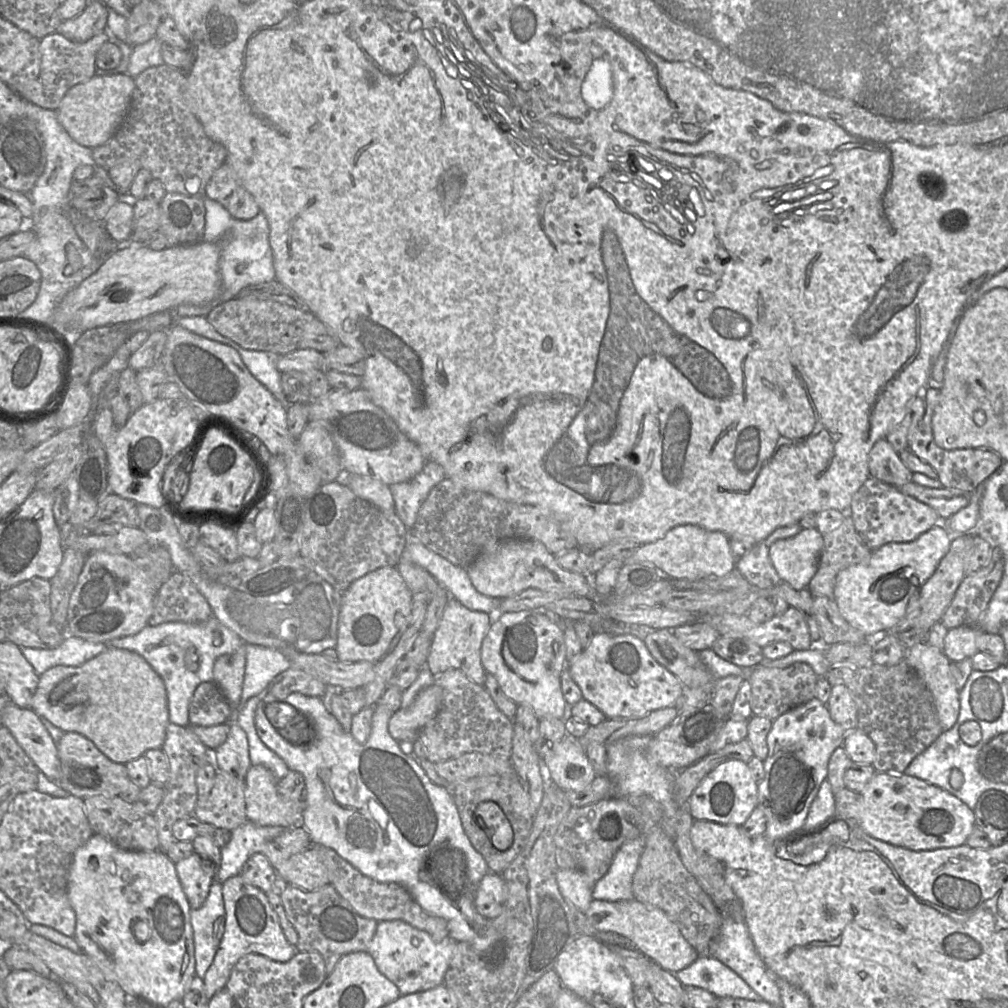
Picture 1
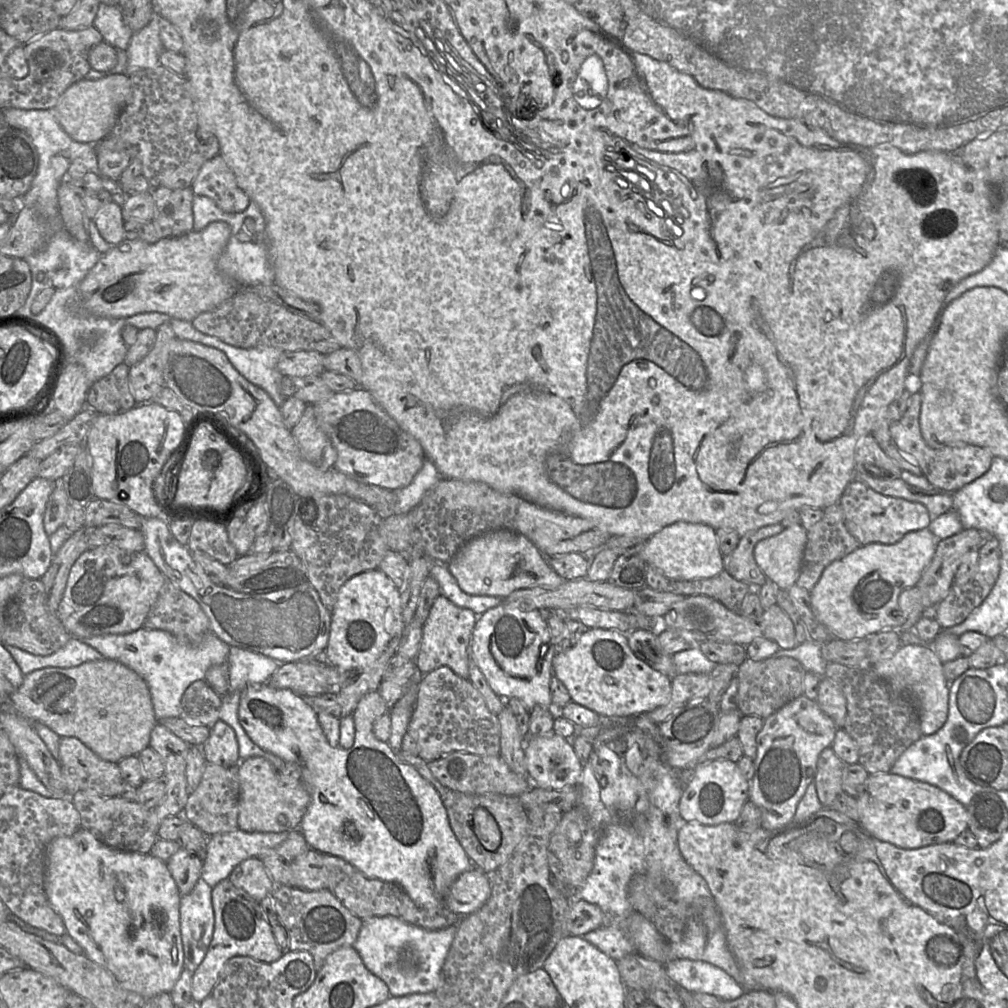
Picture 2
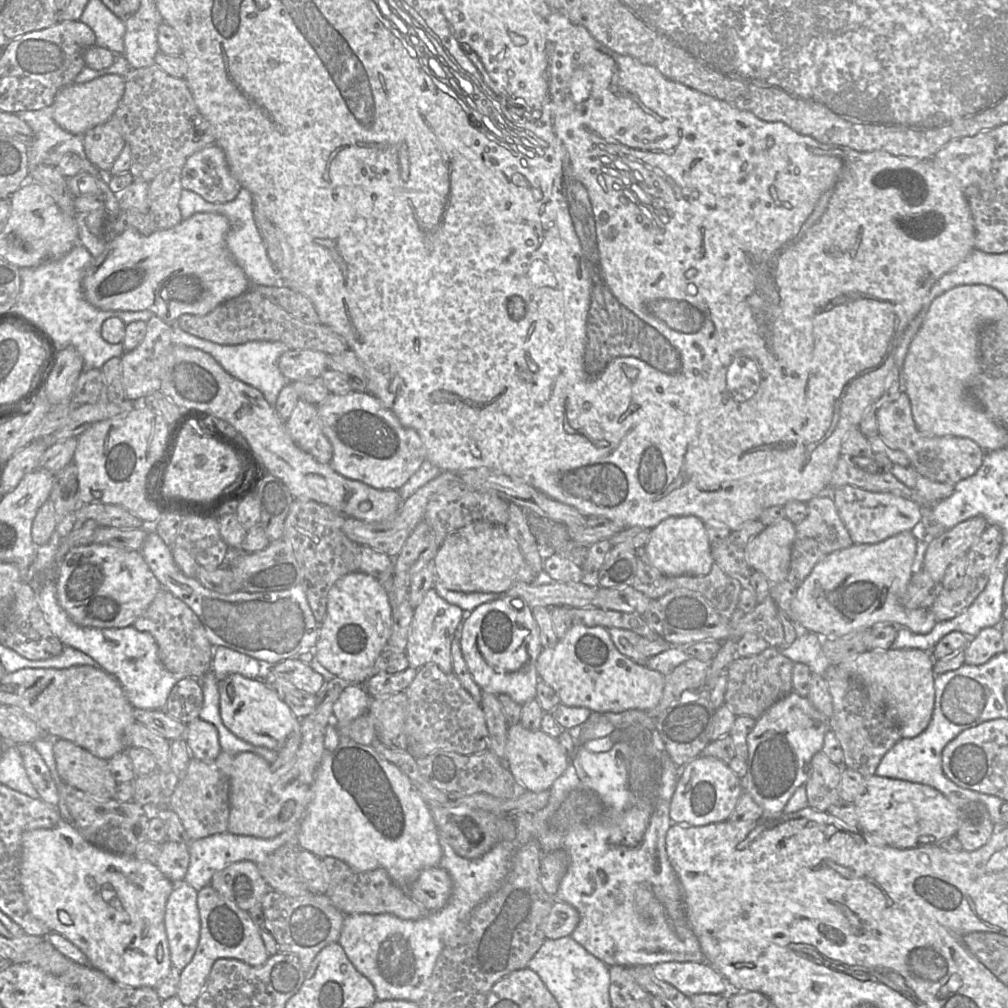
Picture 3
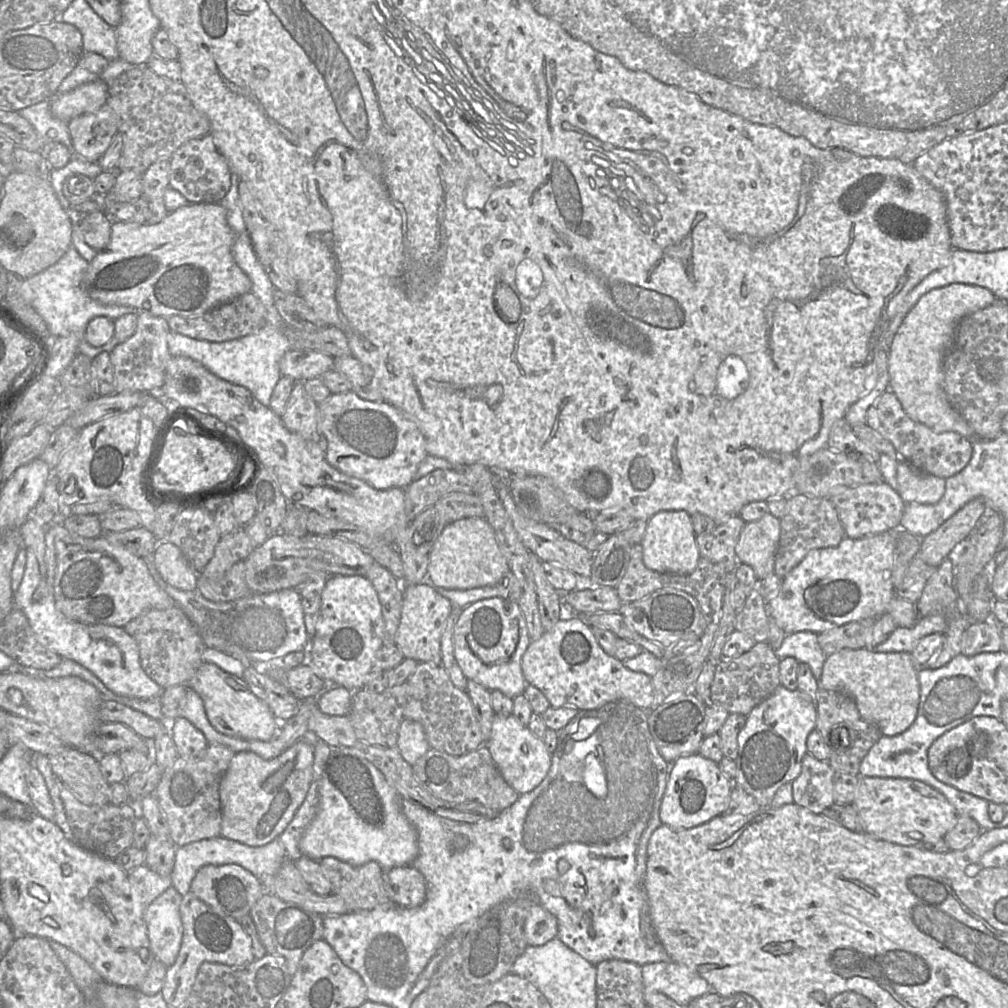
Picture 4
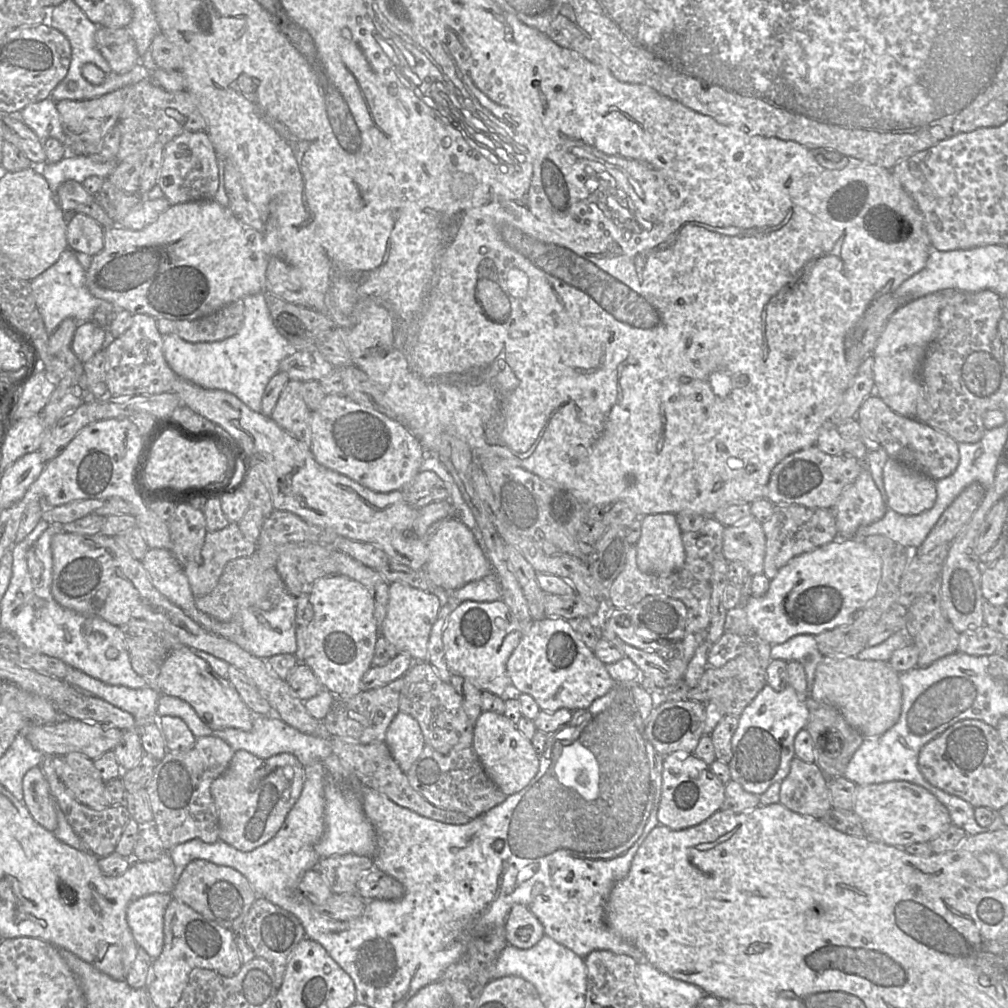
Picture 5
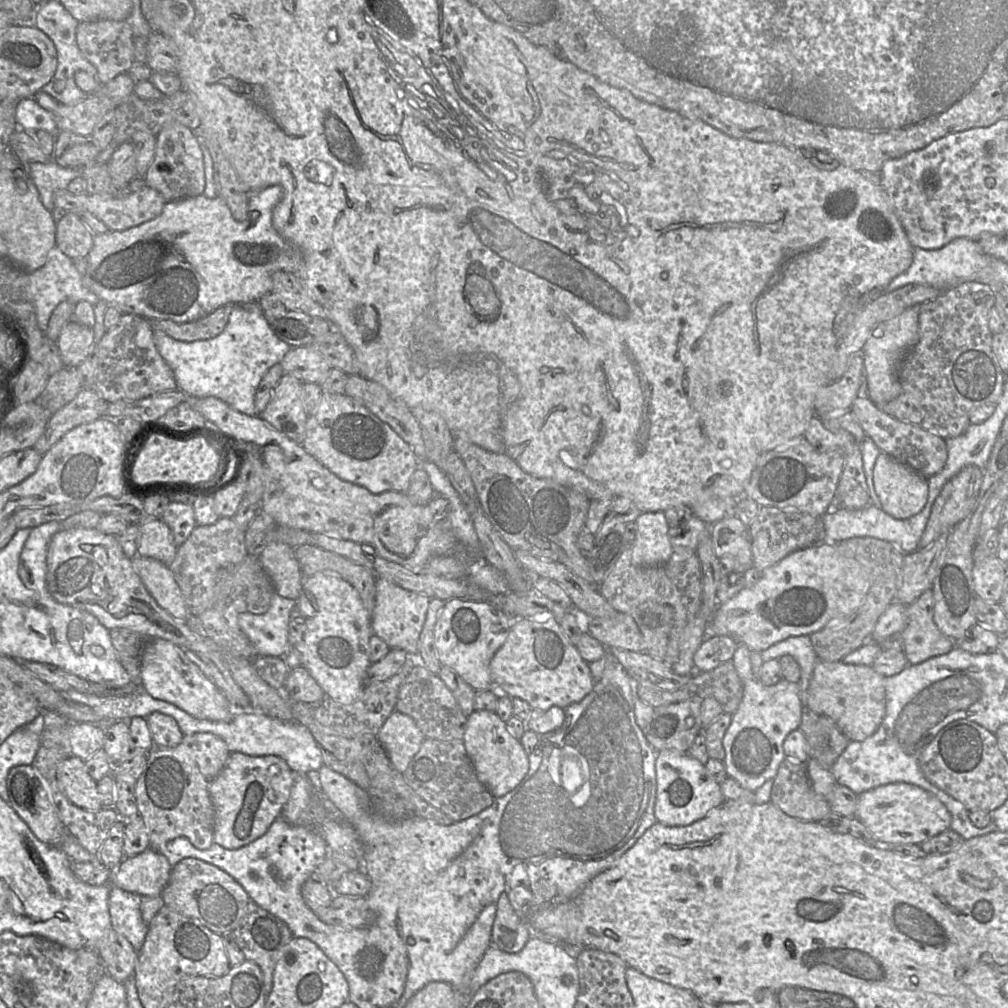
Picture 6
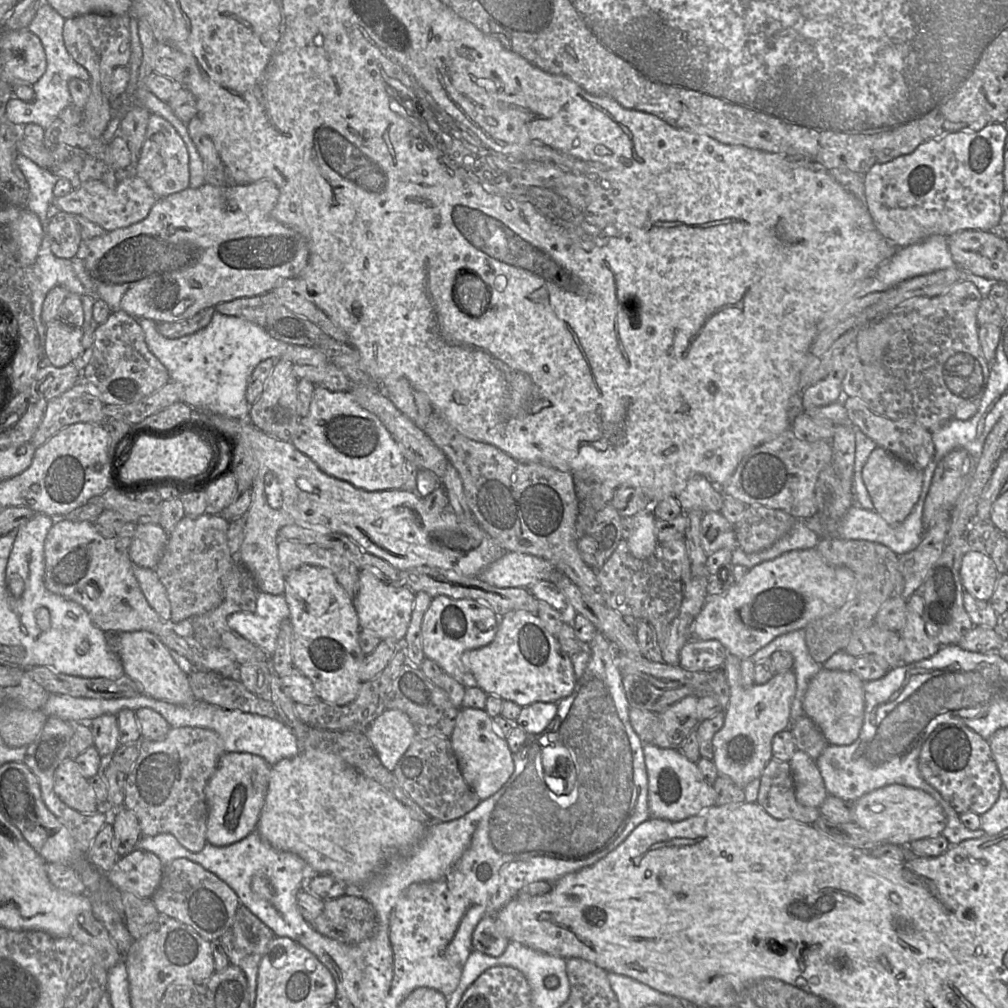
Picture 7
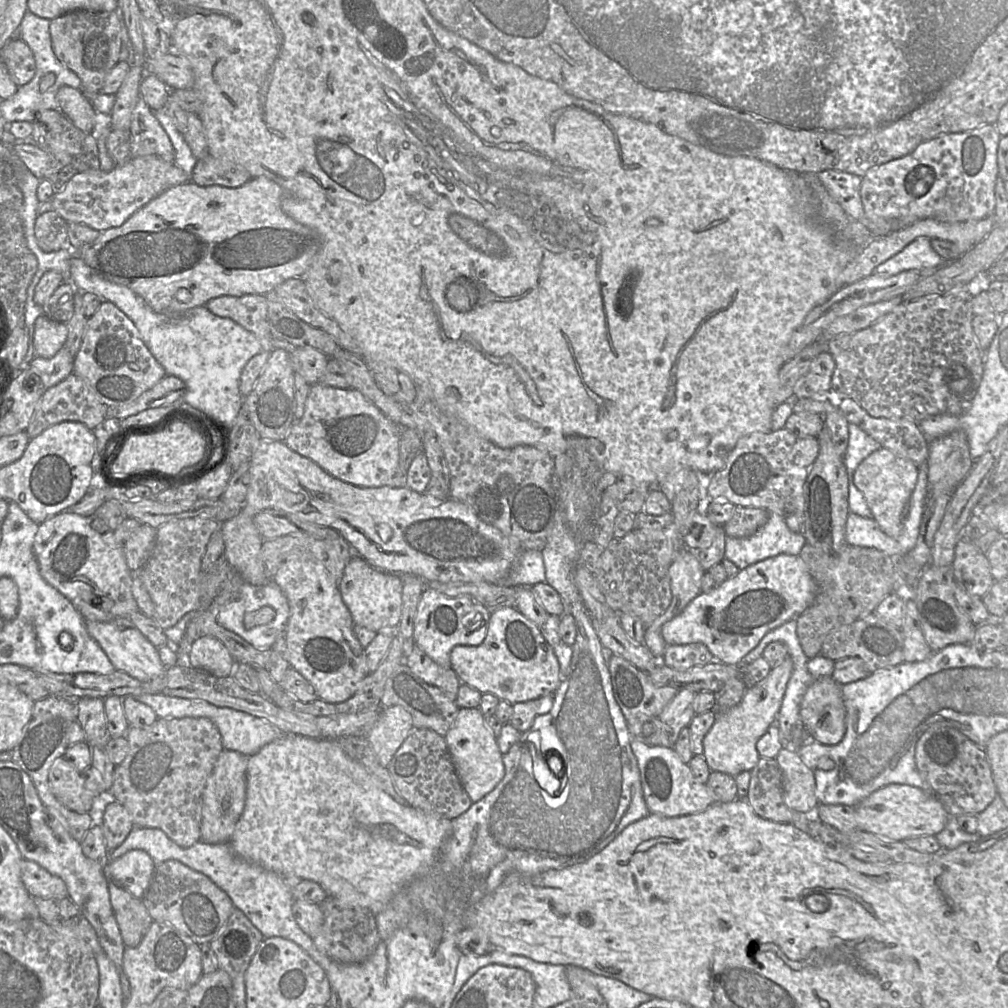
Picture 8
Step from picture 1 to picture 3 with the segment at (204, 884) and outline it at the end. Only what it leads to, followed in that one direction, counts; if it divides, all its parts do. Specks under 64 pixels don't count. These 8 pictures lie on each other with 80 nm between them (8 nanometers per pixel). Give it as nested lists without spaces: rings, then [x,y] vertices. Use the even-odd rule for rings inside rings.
[[[167,839],[161,843],[160,855],[154,864],[173,884],[176,884],[184,880],[189,862],[188,844]]]

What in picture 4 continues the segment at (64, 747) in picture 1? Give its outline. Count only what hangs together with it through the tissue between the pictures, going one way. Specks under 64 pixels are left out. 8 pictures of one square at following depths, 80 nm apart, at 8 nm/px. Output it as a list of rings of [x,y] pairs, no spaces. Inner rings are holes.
[[[66,747],[49,759],[57,777],[82,803],[101,806],[110,802],[110,784],[103,776],[98,757]]]

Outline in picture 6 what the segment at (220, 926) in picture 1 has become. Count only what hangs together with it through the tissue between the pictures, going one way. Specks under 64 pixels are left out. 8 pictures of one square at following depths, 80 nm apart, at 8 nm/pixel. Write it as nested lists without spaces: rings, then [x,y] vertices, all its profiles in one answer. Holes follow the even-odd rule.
[[[111,882],[103,885],[110,886],[108,904],[114,930],[125,937],[135,950],[139,951],[149,928],[149,925],[142,920],[141,896],[114,887]]]

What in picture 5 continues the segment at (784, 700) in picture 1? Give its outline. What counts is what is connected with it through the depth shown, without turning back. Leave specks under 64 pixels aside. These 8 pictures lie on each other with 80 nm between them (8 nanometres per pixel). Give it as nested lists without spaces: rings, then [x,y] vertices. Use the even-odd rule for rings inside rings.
[[[739,655],[719,668],[707,668],[697,686],[691,689],[687,689],[685,684],[679,684],[671,688],[652,689],[652,699],[655,707],[667,701],[677,700],[695,700],[701,703],[712,702],[725,715],[739,717],[766,685],[766,667],[761,665],[758,655],[757,658],[747,658],[744,655]]]

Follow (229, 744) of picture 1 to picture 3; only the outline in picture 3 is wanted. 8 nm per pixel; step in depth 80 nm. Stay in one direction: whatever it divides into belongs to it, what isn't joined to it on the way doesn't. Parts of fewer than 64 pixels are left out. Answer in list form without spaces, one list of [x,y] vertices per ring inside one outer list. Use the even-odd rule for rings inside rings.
[[[199,718],[186,724],[183,739],[192,758],[199,761],[212,761],[222,751],[216,726]]]

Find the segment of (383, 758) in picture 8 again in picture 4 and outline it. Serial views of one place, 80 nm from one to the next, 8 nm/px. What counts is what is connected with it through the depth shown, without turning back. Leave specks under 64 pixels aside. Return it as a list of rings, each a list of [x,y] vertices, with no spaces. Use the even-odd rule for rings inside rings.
[[[404,718],[398,730],[396,747],[403,759],[413,766],[430,749],[423,726]]]

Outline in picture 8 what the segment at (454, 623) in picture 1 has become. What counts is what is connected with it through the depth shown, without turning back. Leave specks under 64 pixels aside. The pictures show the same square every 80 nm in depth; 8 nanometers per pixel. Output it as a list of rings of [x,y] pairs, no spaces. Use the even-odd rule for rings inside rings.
[[[354,555],[347,563],[343,576],[338,582],[341,597],[356,625],[369,630],[397,634],[402,609],[402,576],[377,570],[361,557]]]

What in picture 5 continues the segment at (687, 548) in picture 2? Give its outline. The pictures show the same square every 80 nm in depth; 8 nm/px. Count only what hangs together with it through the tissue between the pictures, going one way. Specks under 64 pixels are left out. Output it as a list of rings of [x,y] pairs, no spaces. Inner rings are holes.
[[[656,513],[640,518],[641,535],[635,544],[638,568],[658,575],[680,570],[686,553],[675,514]]]

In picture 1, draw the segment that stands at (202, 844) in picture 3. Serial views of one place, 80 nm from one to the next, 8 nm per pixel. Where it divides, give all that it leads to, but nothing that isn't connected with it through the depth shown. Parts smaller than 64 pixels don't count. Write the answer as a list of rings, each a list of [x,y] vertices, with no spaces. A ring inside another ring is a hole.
[[[247,821],[232,830],[227,844],[221,847],[221,862],[215,874],[215,881],[225,880],[238,875],[250,856],[262,853],[265,843],[285,832],[287,827],[261,826]]]

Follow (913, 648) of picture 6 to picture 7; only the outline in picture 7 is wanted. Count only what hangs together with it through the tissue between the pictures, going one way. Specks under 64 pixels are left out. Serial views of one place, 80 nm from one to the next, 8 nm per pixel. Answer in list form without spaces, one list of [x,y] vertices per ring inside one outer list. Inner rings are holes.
[[[920,593],[906,600],[906,622],[901,631],[904,640],[903,663],[918,662],[934,655],[942,647],[925,629],[924,601]]]

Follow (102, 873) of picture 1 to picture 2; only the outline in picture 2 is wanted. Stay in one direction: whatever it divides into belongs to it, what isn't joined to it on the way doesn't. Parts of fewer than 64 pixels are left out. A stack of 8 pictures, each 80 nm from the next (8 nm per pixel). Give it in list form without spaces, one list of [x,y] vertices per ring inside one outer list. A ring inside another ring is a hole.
[[[79,828],[71,836],[55,838],[47,845],[44,891],[63,919],[66,934],[123,988],[143,997],[171,992],[184,969],[179,912],[182,895],[165,862],[150,853],[111,848],[88,830]]]

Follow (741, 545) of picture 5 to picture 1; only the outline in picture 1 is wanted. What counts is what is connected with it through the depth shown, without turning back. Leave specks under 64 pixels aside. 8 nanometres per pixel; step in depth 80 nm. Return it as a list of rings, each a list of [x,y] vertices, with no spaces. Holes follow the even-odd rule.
[[[804,528],[793,537],[775,541],[769,548],[769,558],[783,583],[794,590],[807,589],[823,545],[821,532]]]

